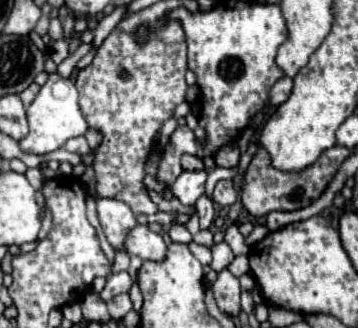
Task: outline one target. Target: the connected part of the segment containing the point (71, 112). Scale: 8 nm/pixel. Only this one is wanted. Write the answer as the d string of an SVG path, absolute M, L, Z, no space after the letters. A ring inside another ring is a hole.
M52 73L48 77L48 81L42 85L32 105L26 109L26 115L30 123L30 133L22 141L18 141L24 153L34 153L34 155L52 153L60 149L68 139L84 135L88 129L86 119L78 107L78 91L74 83L70 79L62 79L58 73Z

